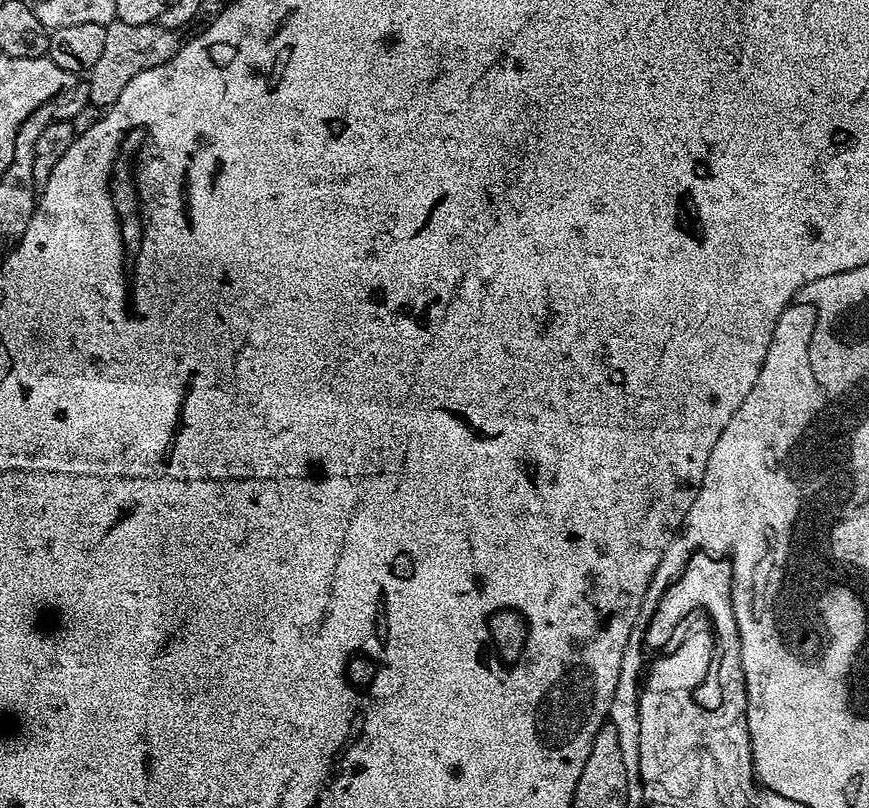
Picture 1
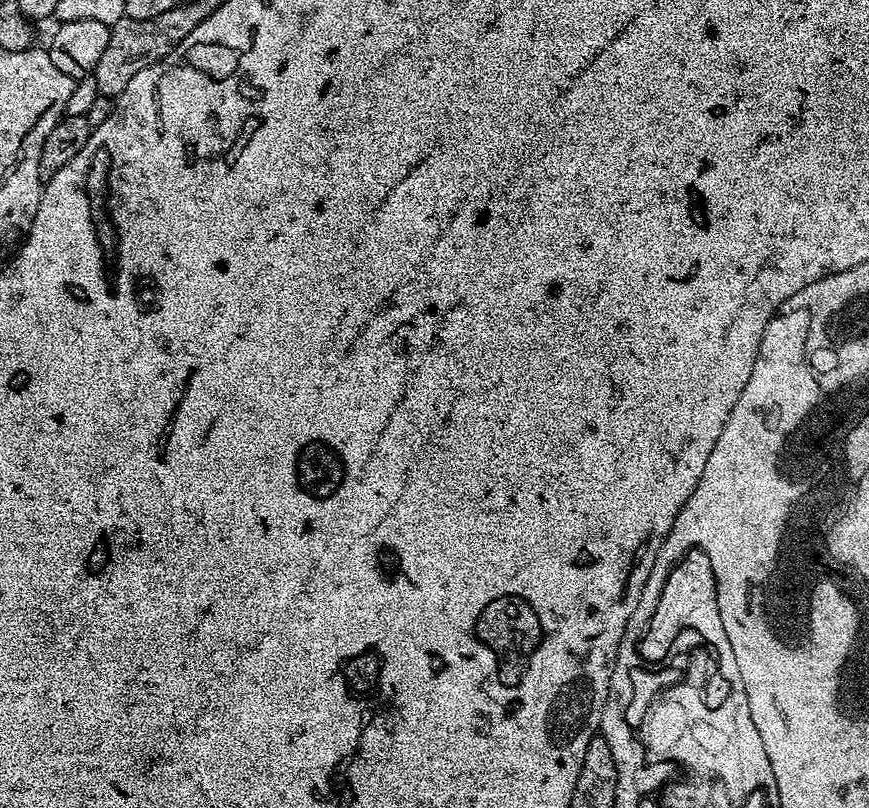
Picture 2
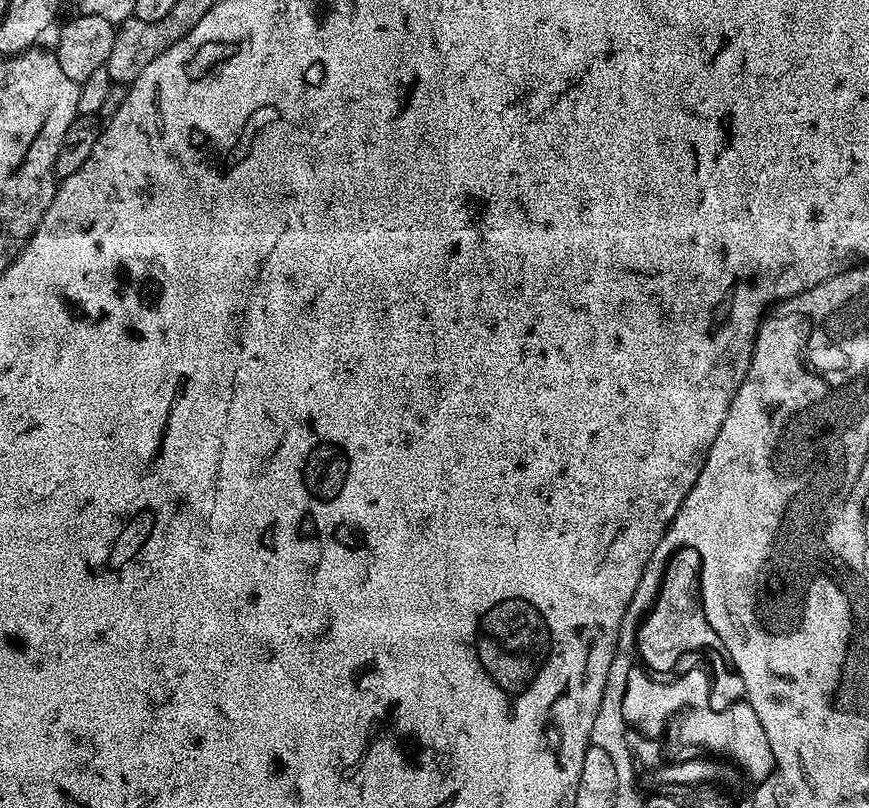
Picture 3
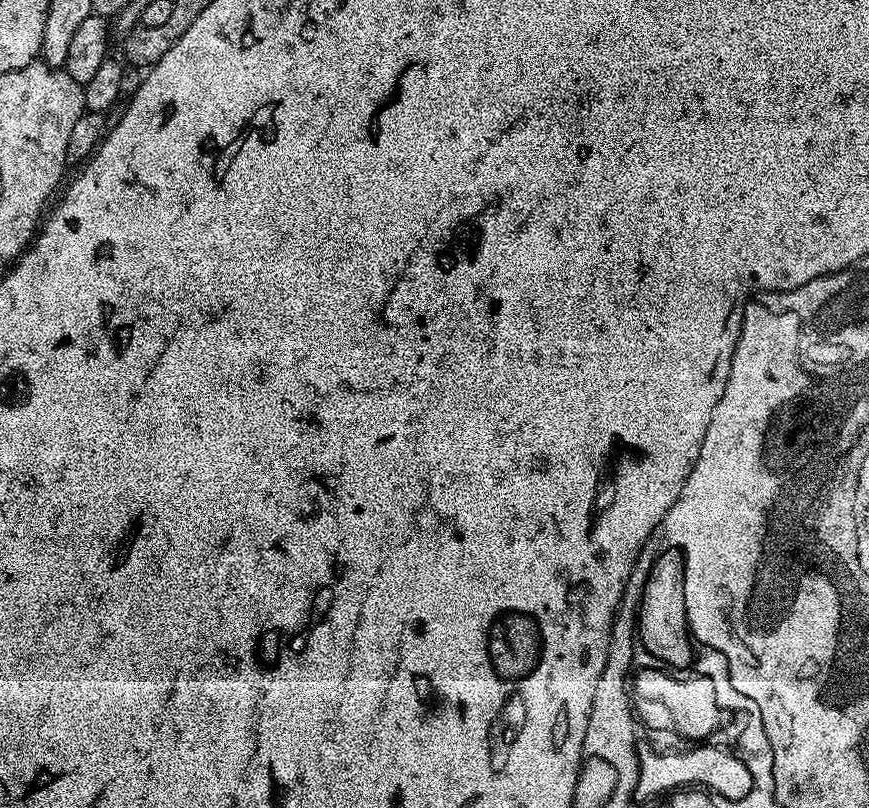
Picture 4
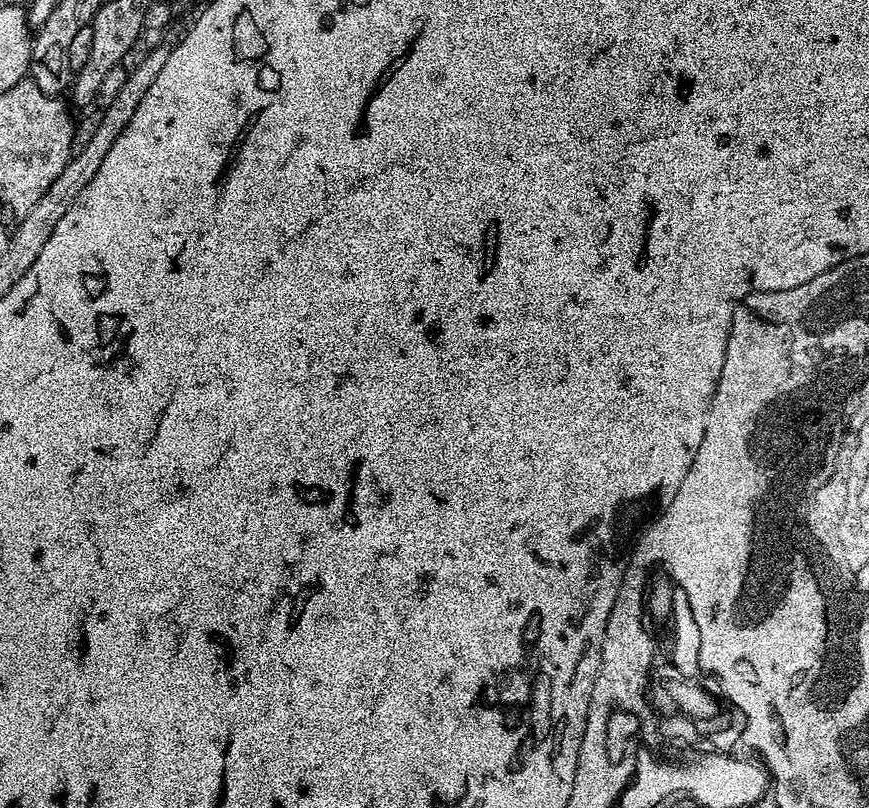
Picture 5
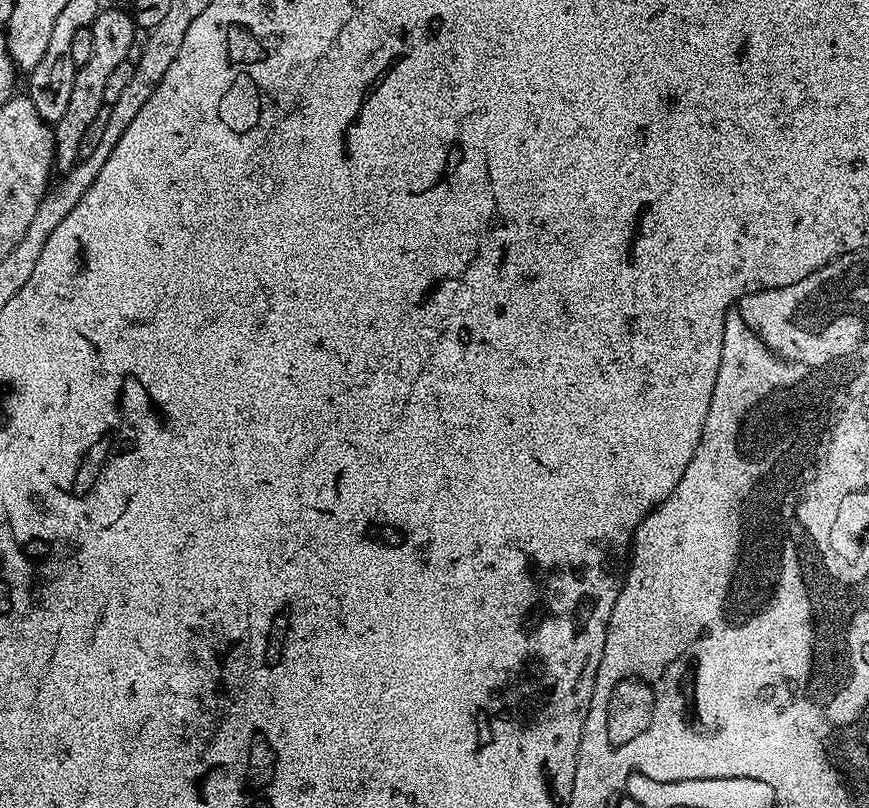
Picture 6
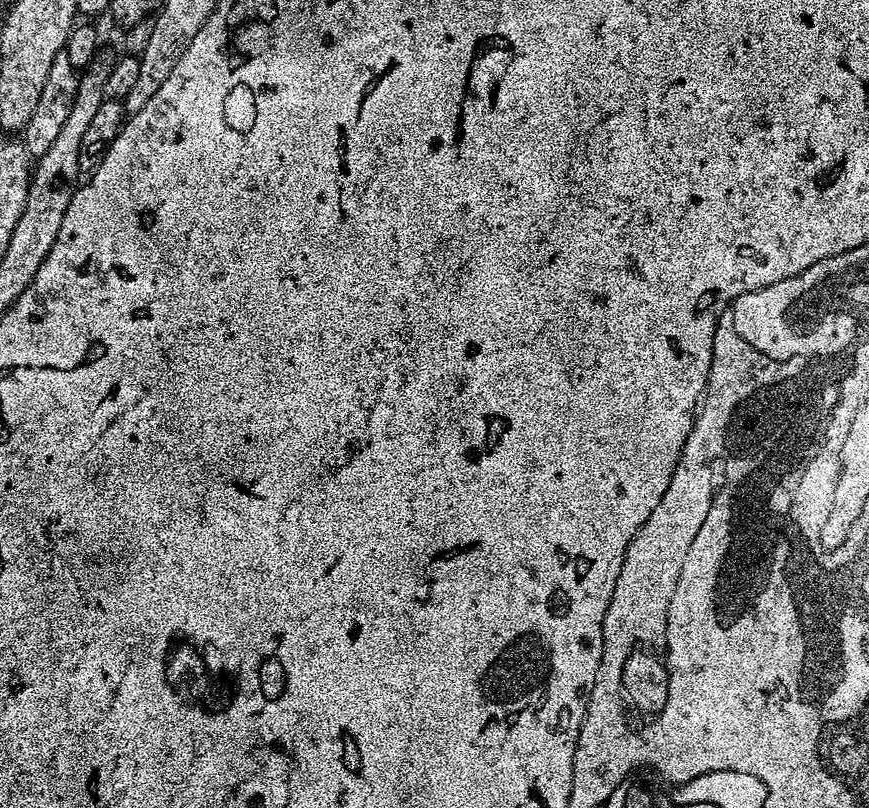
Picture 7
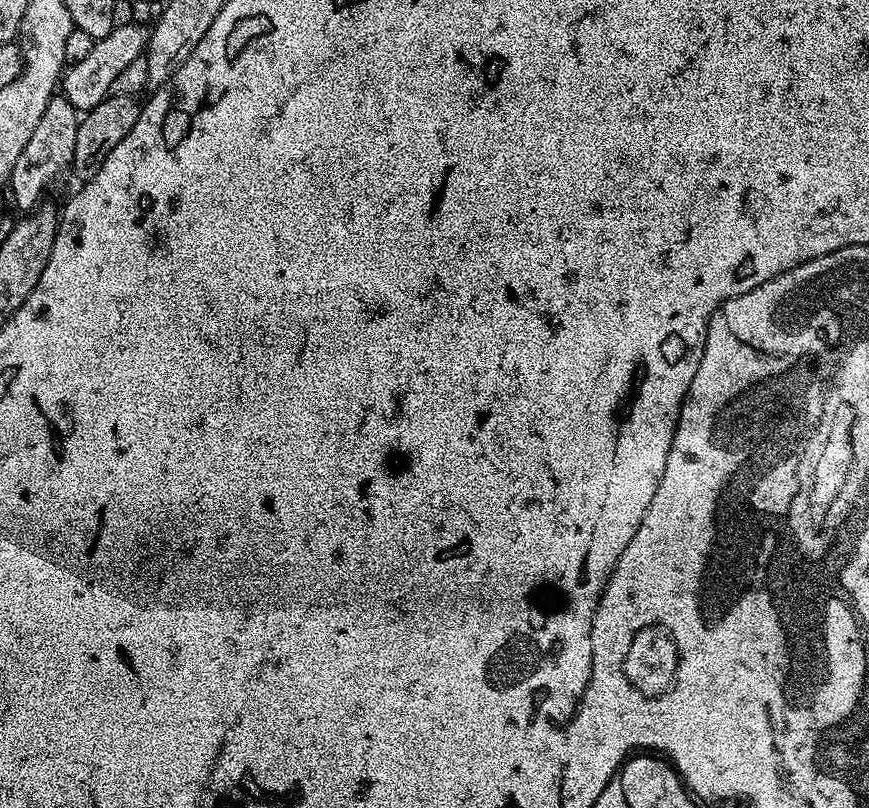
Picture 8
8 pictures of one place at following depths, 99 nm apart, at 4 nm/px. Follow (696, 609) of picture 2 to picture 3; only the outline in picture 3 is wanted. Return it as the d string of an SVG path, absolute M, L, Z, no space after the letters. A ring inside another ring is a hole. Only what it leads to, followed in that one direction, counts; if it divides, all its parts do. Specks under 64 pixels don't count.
M684 544L670 550L666 563L662 566L662 575L658 580L656 596L650 601L649 610L643 618L636 620L634 634L640 642L636 646L636 654L644 660L644 666L660 666L660 668L682 668L680 662L674 662L680 650L708 644L708 628L700 614L694 614L692 608L692 592L694 592L694 568L698 564L698 556L694 550L688 550ZM702 640L702 642L700 642ZM666 650L666 654L664 654ZM674 662L674 664L672 664Z

